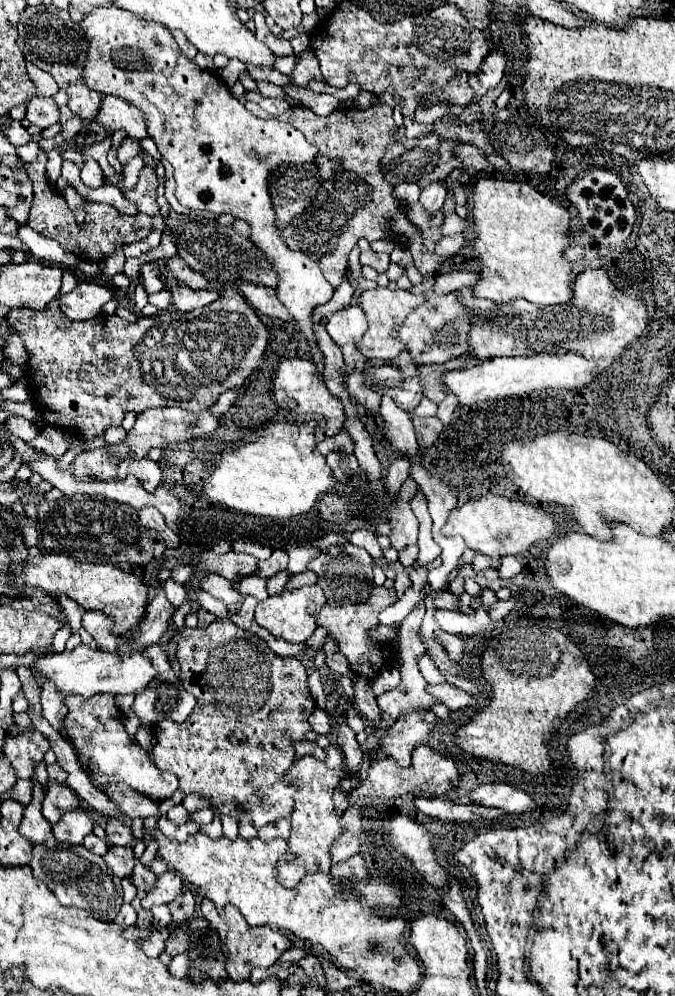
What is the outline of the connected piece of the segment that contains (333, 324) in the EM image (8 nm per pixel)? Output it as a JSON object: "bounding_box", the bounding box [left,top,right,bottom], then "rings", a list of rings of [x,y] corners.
{"bounding_box":[326,304,366,374],"rings":[[[354,304],[354,306],[348,306],[346,310],[334,312],[326,322],[326,330],[330,338],[336,342],[336,346],[340,346],[344,354],[346,370],[350,374],[354,370],[360,370],[362,364],[366,362],[366,358],[362,358],[362,354],[358,354],[358,348],[356,348],[356,342],[366,332],[366,316],[362,314],[362,308]]]}

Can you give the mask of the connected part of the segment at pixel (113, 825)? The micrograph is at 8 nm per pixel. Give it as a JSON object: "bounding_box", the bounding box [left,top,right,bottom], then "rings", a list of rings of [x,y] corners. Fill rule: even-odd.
{"bounding_box":[106,818,138,846],"rings":[[[108,818],[106,834],[112,846],[134,846],[138,840],[134,838],[130,826],[126,826],[120,818]]]}

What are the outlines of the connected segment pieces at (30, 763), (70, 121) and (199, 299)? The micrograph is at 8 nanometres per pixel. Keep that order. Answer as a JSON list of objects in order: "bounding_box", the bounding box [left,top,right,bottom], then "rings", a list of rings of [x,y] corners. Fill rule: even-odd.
[{"bounding_box":[2,732,50,778],"rings":[[[20,732],[18,736],[6,738],[2,752],[16,770],[16,778],[30,778],[34,774],[34,764],[44,758],[48,748],[50,744],[40,732]]]},{"bounding_box":[60,106,84,140],"rings":[[[62,106],[60,108],[60,126],[62,126],[60,134],[66,140],[72,140],[84,128],[84,122],[82,122],[82,118],[76,118],[76,114],[70,114],[68,106]]]},{"bounding_box":[170,284,220,312],"rings":[[[184,284],[170,286],[170,294],[172,294],[172,304],[180,312],[188,312],[188,310],[194,310],[194,308],[208,306],[210,302],[214,302],[220,296],[216,290],[208,290],[208,288],[204,288],[204,290],[190,290]]]}]

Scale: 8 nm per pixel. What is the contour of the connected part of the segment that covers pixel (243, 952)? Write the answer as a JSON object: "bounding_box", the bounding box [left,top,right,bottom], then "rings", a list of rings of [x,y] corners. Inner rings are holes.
{"bounding_box":[202,900,292,980],"rings":[[[210,900],[202,902],[202,914],[206,916],[206,920],[210,924],[222,924],[220,928],[224,928],[224,942],[226,942],[224,950],[228,958],[234,962],[236,972],[240,974],[242,980],[246,980],[254,968],[270,968],[288,948],[292,948],[292,942],[280,930],[274,930],[270,926],[254,926],[254,928],[248,926],[238,908],[232,904],[227,904],[224,910],[216,908]]]}

